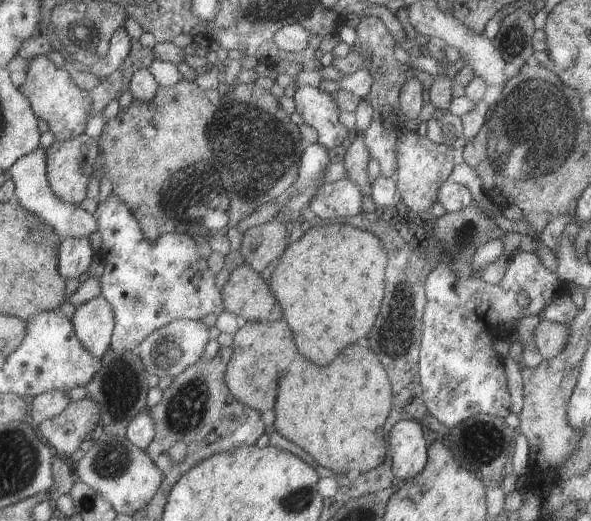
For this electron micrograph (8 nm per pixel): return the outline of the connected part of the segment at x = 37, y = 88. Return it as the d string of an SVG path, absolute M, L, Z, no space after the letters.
M132 39L132 48L124 64L102 82L94 90L82 90L63 67L57 67L51 59L36 57L29 65L27 80L19 88L30 99L32 108L41 119L48 122L49 129L55 140L67 141L87 133L89 120L94 113L101 114L103 109L113 101L119 99L125 91L130 91L132 77L136 71L143 68L150 69L156 60L154 48L143 47L141 41Z

